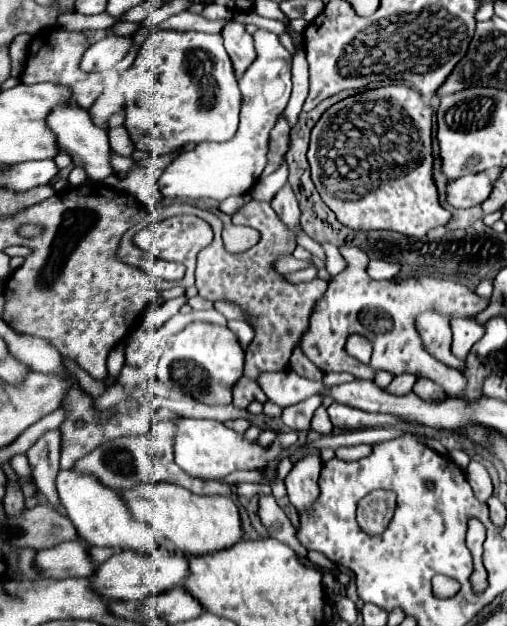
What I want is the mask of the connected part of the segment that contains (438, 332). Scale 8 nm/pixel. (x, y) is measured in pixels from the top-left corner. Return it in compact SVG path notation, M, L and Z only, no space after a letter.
M427 309L421 315L417 315L415 329L419 331L425 349L437 361L461 371L463 365L459 365L459 361L451 353L451 325L449 325L449 321L451 321L451 317L445 317L443 313L439 313L435 309Z

